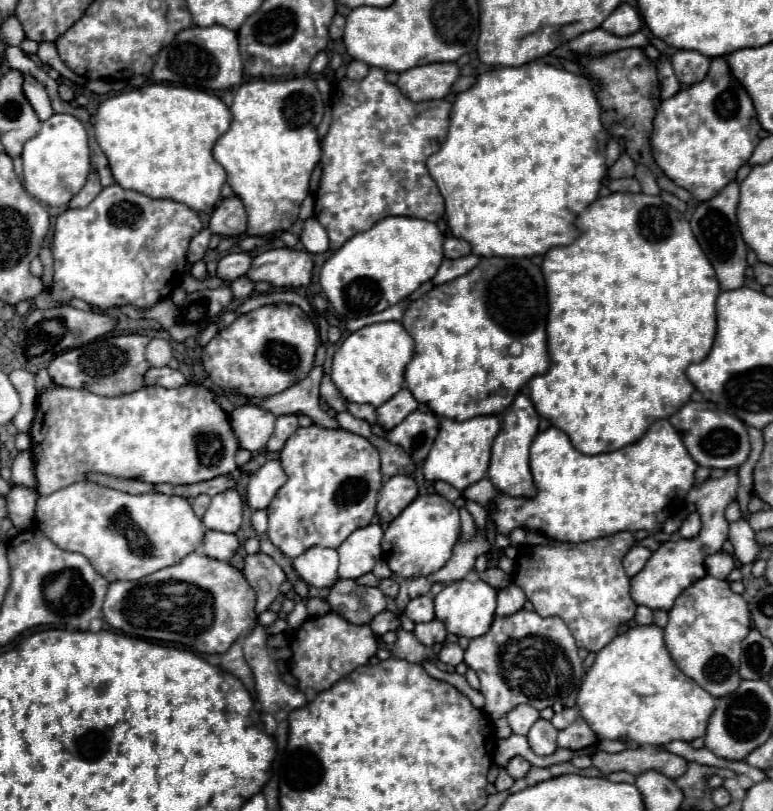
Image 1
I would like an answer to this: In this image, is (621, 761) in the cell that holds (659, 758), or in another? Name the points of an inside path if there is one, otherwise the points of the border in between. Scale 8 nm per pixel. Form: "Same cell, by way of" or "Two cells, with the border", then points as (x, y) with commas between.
Same cell, by way of (640, 763)

